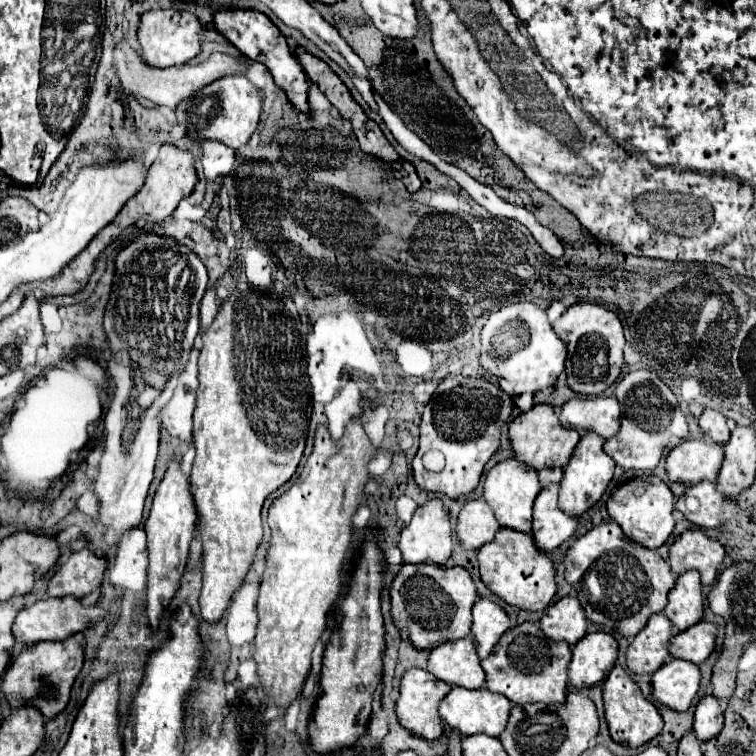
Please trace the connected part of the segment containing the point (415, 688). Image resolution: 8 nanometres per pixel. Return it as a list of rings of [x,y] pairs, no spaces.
[[[409,669],[403,679],[401,679],[401,695],[397,699],[395,711],[399,717],[399,723],[409,729],[415,735],[421,735],[427,741],[437,741],[443,735],[443,721],[439,719],[439,703],[441,699],[449,693],[451,685],[445,681],[437,681],[437,677],[433,677],[429,671],[425,669]]]

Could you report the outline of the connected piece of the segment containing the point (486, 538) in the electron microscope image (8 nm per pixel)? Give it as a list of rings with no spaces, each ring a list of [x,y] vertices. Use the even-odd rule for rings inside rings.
[[[471,499],[459,511],[457,537],[467,549],[479,549],[481,545],[493,541],[499,529],[501,525],[493,517],[493,509],[489,509],[483,499]]]

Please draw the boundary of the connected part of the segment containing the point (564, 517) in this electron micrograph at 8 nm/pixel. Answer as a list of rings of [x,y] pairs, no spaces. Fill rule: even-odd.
[[[551,483],[537,495],[533,507],[533,537],[537,547],[543,551],[557,549],[563,541],[575,535],[579,525],[577,517],[559,509],[557,493],[559,483]]]

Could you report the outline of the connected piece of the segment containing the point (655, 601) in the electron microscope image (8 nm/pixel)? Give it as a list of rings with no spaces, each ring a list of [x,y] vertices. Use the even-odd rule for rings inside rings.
[[[615,521],[597,525],[575,539],[567,551],[565,579],[577,589],[577,597],[585,605],[589,621],[619,631],[625,637],[635,637],[653,613],[665,609],[667,593],[675,585],[669,563],[657,551],[625,537]]]

